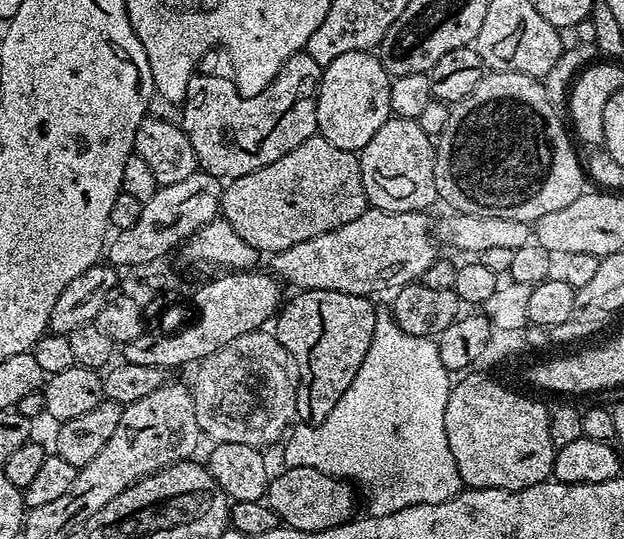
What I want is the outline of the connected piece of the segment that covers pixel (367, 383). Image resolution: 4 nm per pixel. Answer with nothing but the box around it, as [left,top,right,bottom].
[283,312,462,517]

